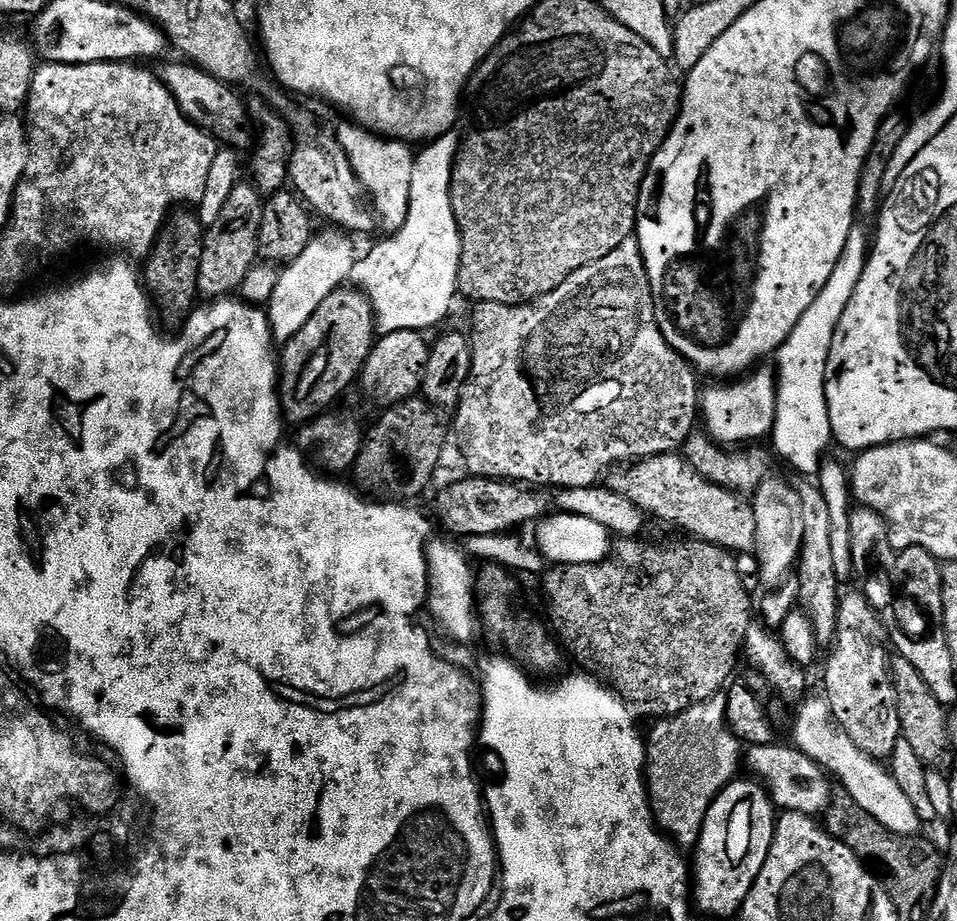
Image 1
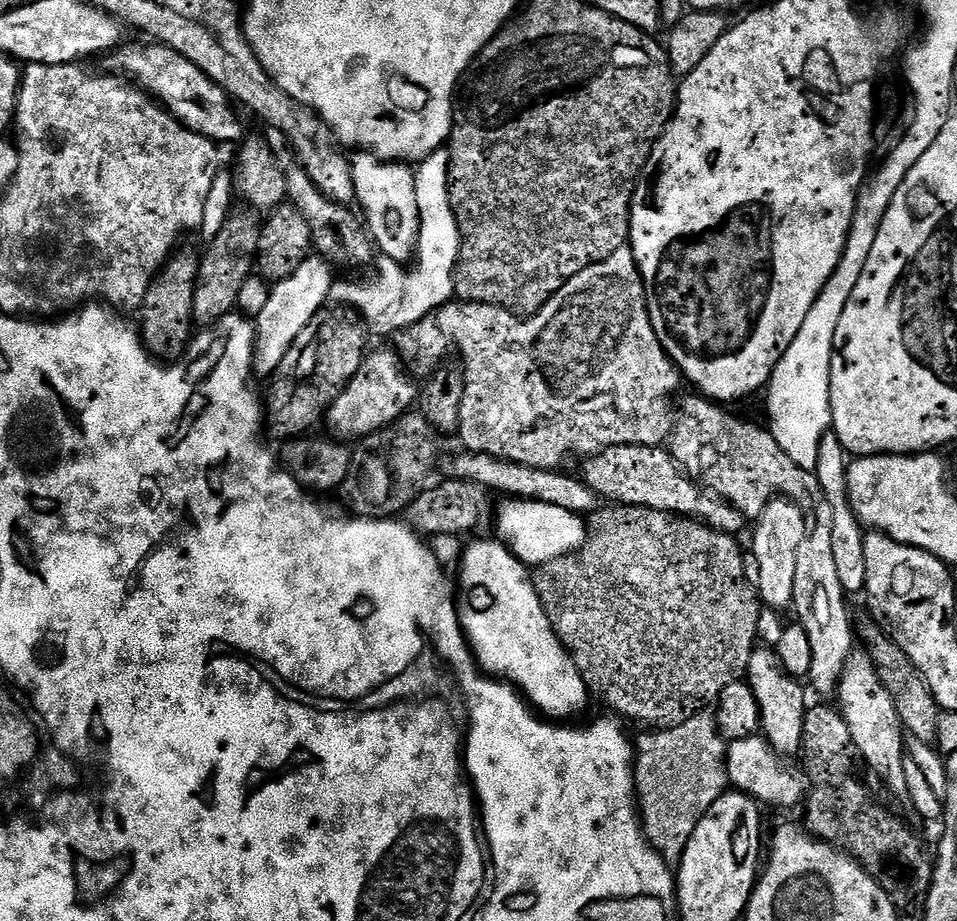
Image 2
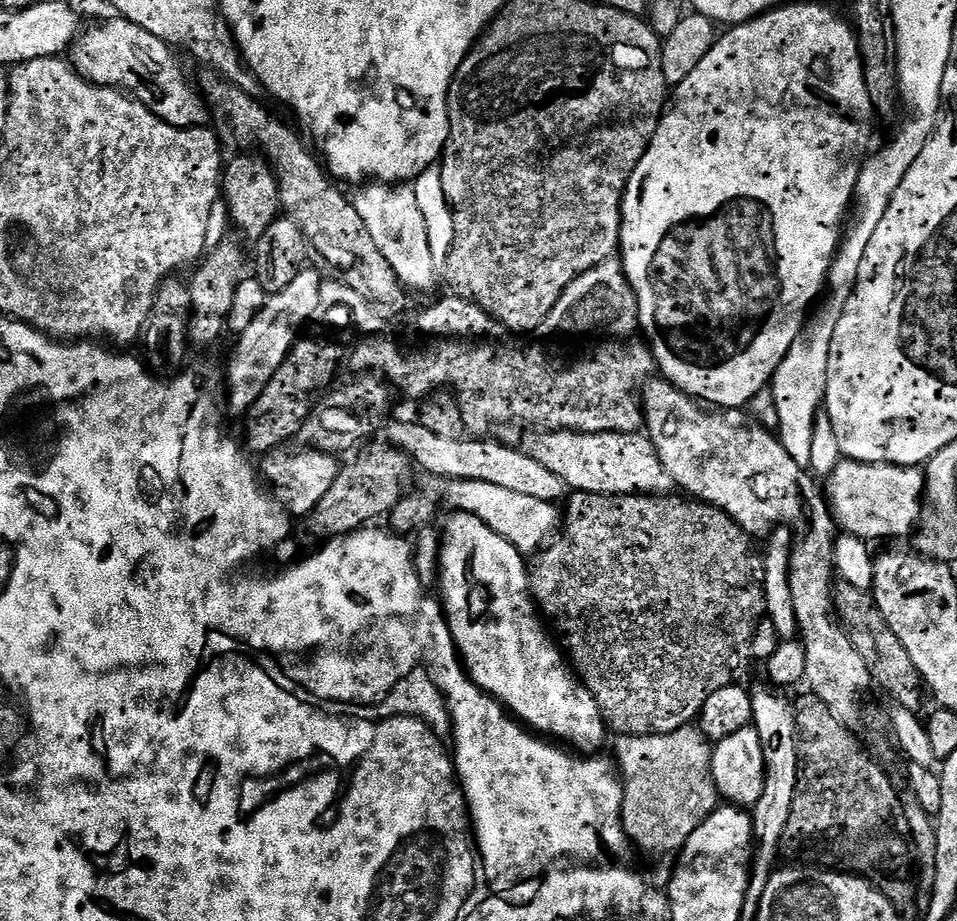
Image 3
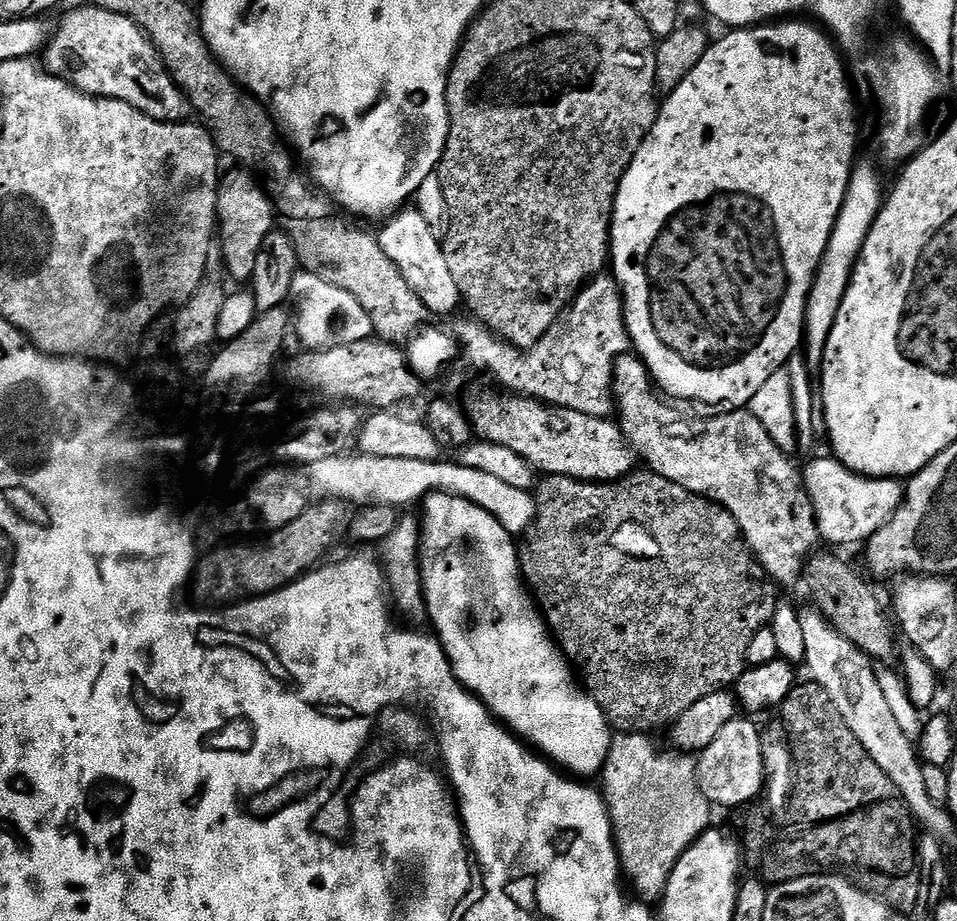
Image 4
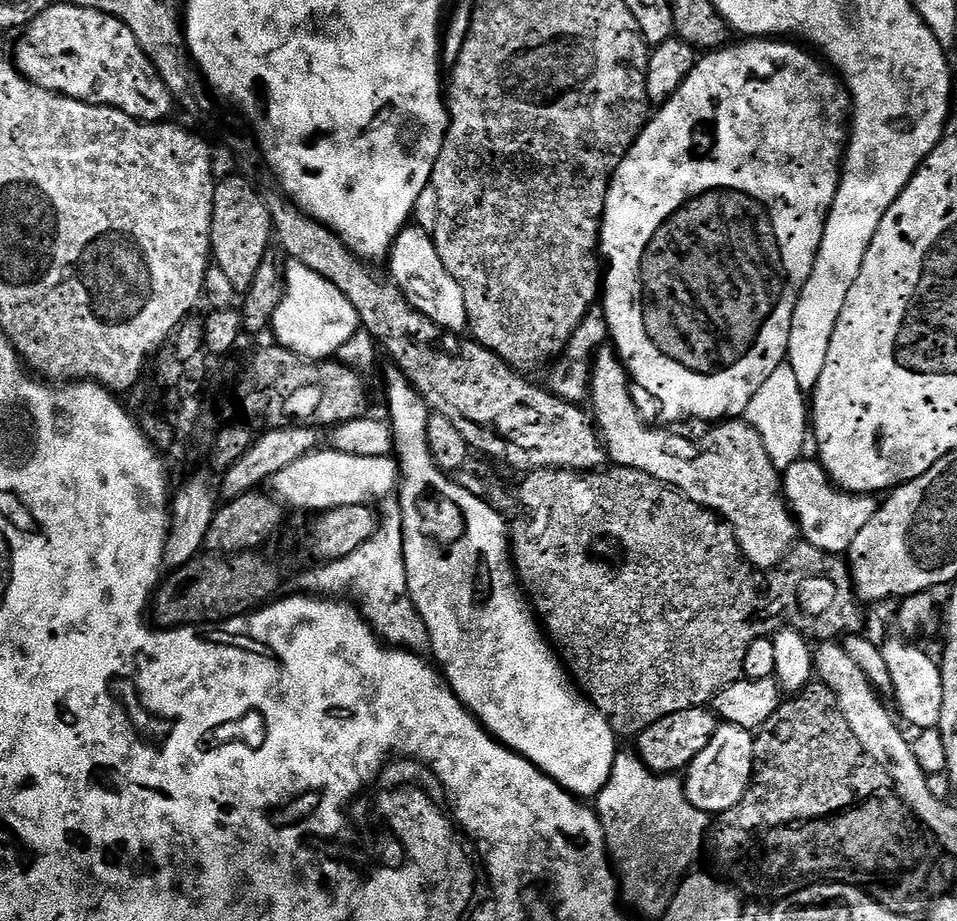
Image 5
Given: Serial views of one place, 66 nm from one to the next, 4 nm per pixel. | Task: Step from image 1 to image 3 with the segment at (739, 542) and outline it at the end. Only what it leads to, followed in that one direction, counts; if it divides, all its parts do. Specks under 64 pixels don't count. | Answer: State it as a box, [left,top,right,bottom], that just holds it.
[526,430,674,496]

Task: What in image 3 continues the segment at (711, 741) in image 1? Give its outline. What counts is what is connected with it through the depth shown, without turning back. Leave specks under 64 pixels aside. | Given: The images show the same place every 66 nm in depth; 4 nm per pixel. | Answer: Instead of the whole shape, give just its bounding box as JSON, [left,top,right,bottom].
[614,726,718,860]

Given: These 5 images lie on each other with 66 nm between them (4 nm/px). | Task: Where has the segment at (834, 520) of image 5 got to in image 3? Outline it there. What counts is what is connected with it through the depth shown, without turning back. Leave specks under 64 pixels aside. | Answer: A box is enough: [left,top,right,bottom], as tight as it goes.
[826,458,925,542]

